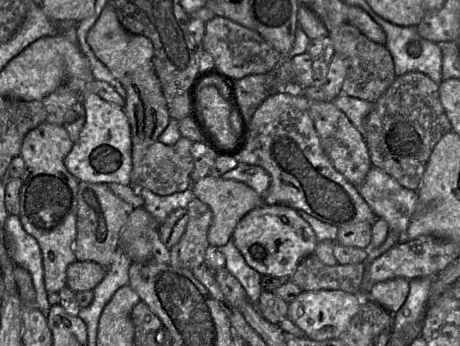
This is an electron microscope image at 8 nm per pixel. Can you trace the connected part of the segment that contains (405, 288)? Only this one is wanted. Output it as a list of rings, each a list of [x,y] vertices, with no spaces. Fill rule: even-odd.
[[[398,277],[375,283],[370,289],[370,297],[391,313],[395,313],[405,303],[409,291],[409,280]]]

